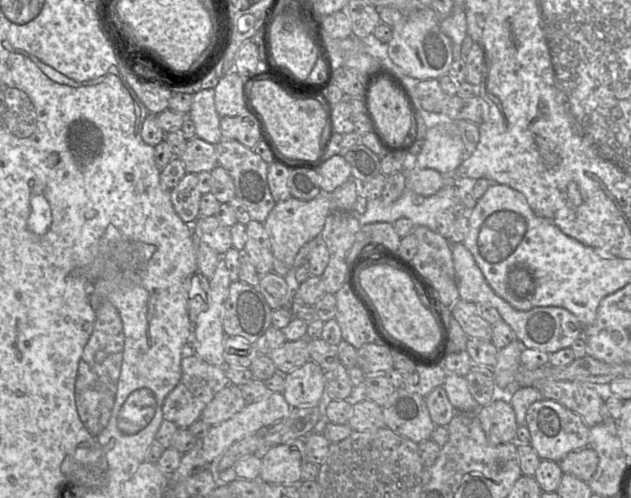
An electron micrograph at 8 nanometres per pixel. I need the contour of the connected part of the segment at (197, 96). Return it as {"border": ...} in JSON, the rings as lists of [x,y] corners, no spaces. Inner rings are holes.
{"border":[[[204,89],[195,93],[188,114],[194,123],[196,136],[213,145],[222,141],[220,116],[215,108],[214,96],[214,89]]]}

